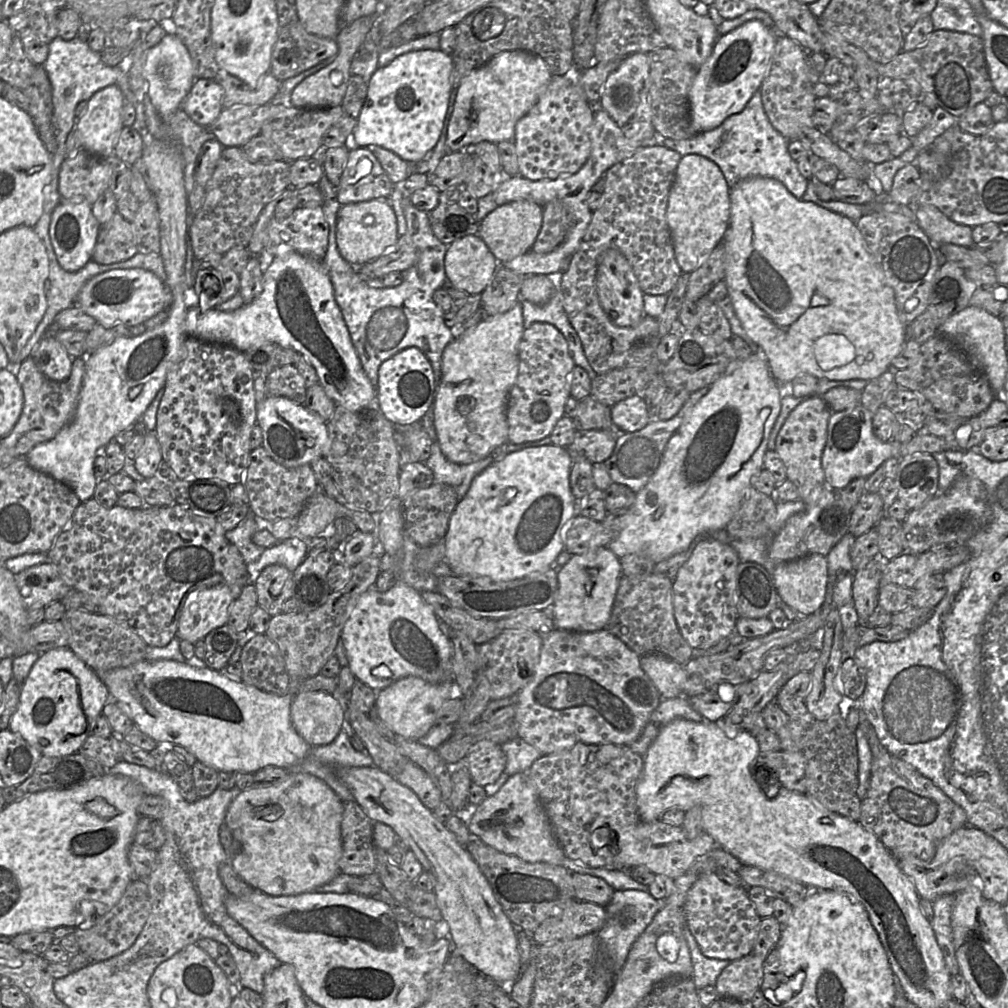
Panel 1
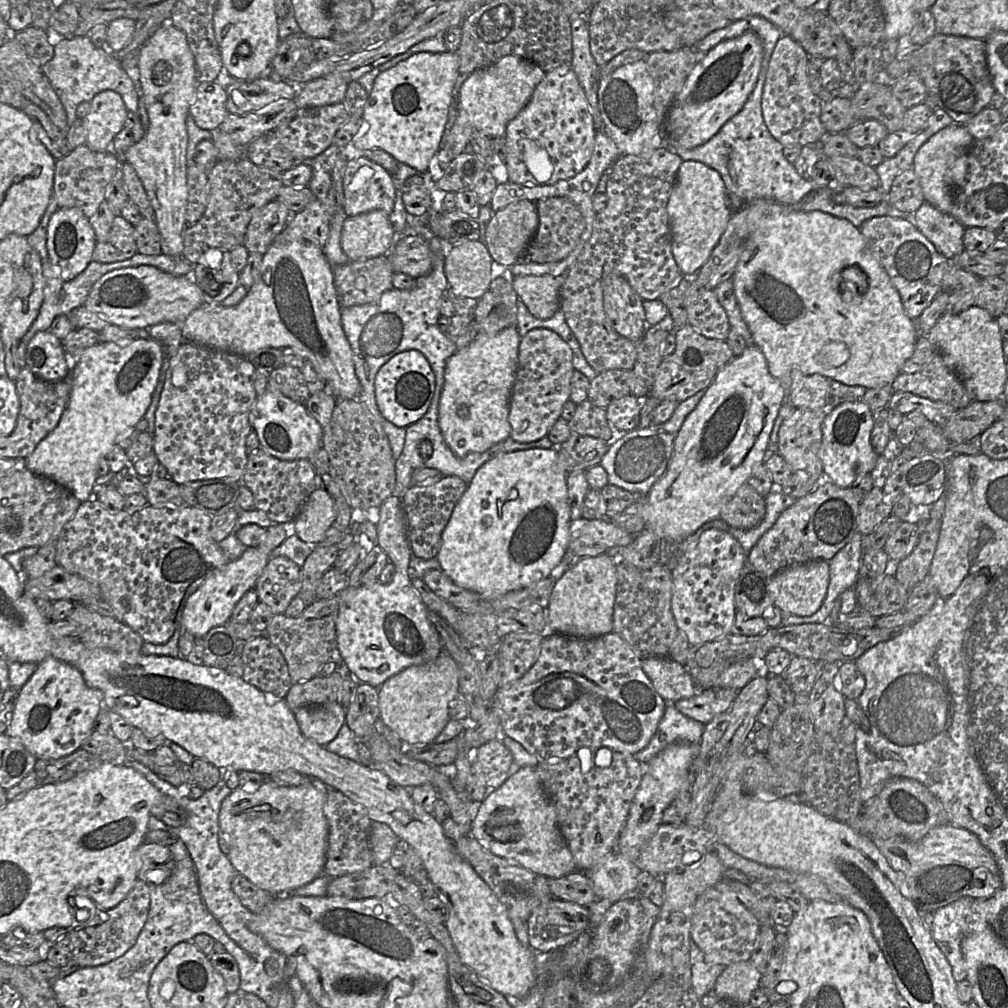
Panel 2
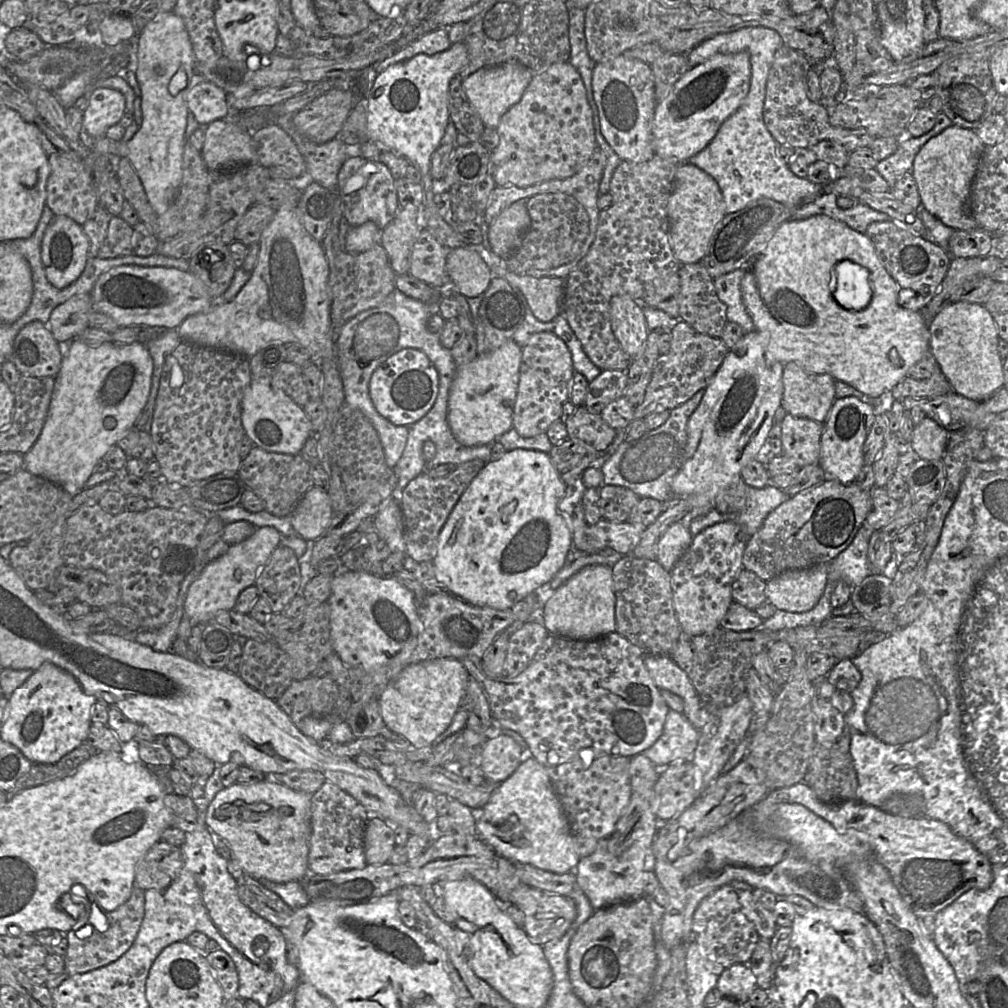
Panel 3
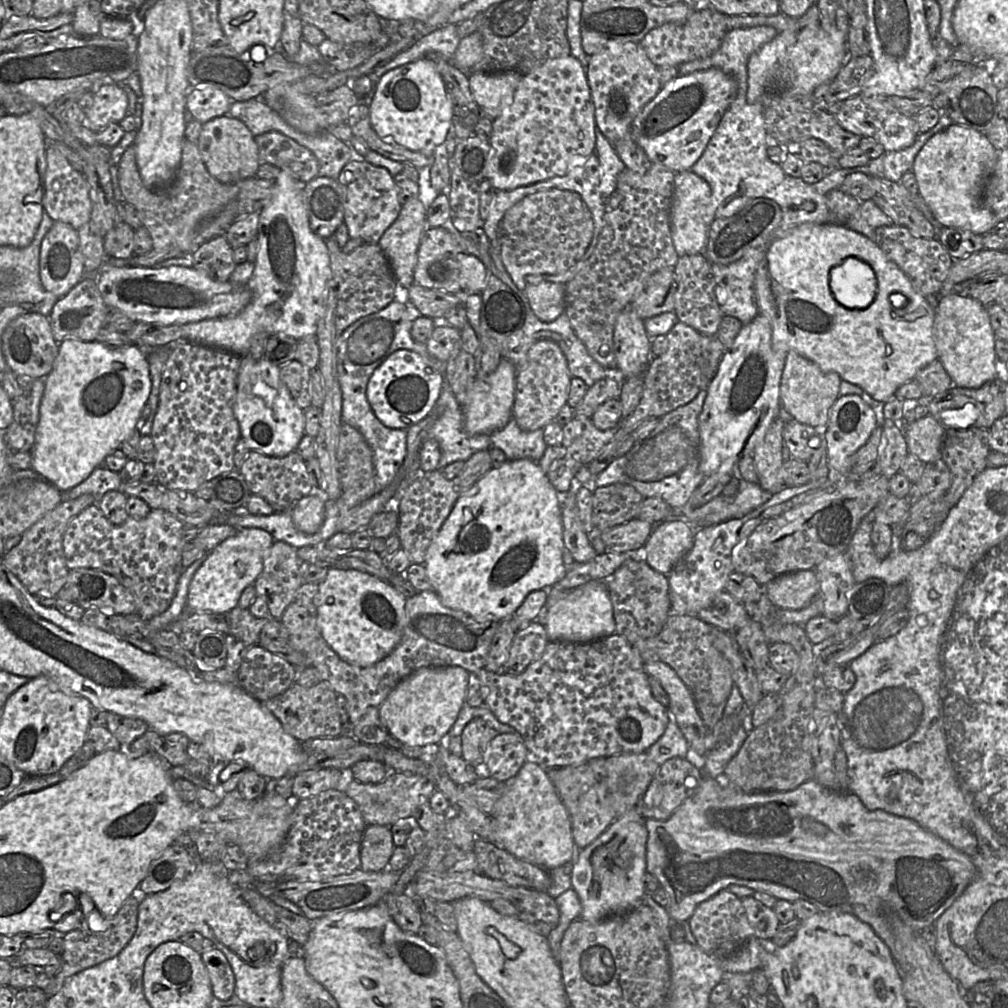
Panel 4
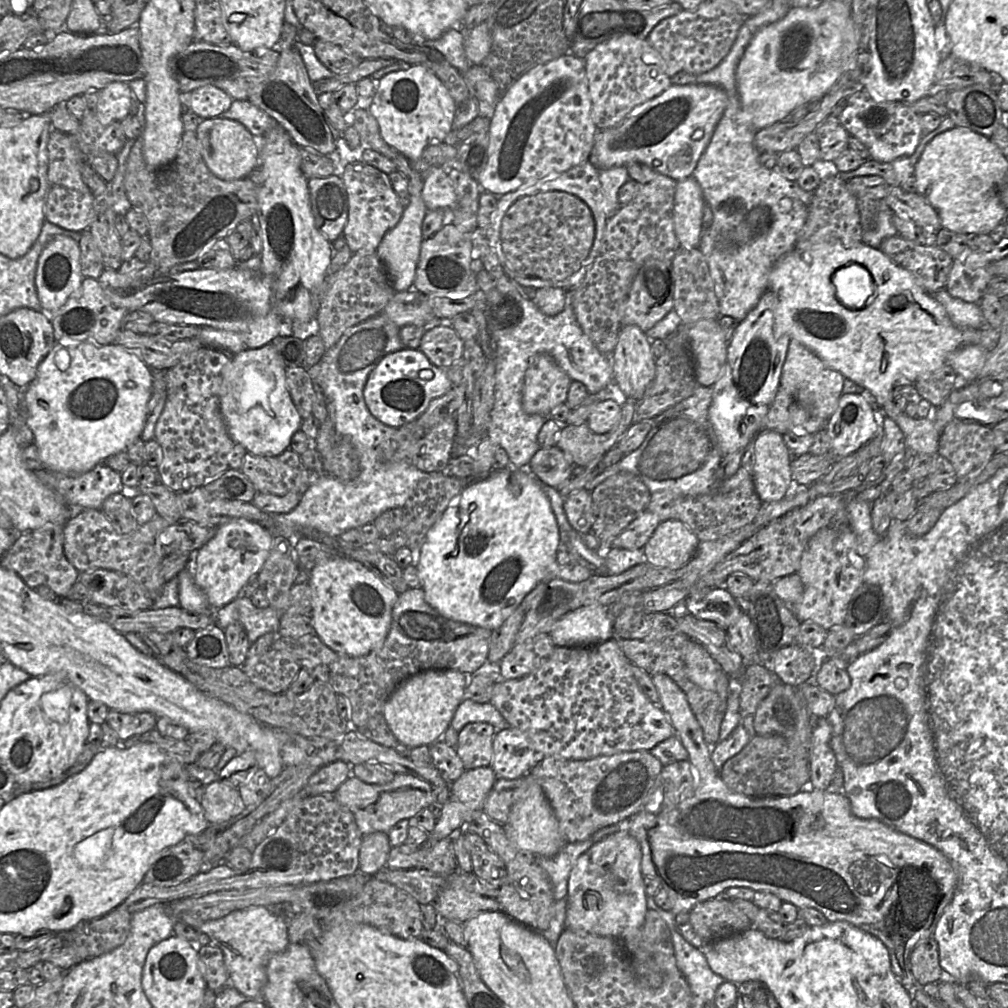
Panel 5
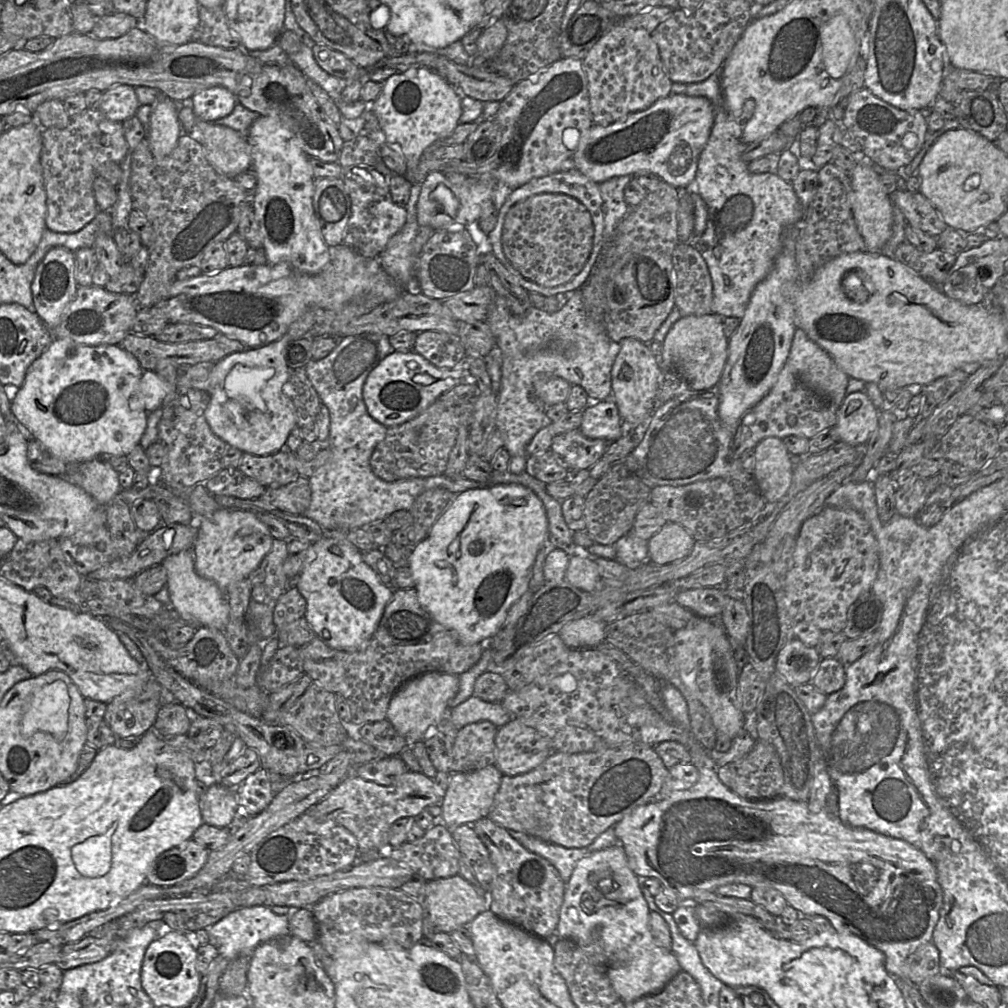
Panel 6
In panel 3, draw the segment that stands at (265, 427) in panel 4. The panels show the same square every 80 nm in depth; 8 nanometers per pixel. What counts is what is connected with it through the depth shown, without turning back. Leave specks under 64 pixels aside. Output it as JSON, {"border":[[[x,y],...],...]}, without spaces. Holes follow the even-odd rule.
{"border":[[[271,375],[253,379],[241,402],[241,422],[255,446],[267,452],[299,454],[306,440],[315,435],[303,407],[297,405],[283,390],[276,387]]]}

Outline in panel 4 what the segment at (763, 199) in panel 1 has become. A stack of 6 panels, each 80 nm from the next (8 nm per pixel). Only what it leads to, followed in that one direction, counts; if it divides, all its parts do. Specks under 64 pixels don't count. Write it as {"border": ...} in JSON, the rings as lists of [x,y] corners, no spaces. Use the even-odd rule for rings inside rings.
{"border":[[[803,223],[783,237],[777,238],[769,245],[765,258],[759,264],[755,276],[755,295],[759,314],[765,316],[772,329],[772,344],[775,350],[783,350],[788,353],[794,350],[801,356],[815,363],[824,372],[835,372],[842,380],[857,385],[863,389],[874,400],[886,403],[896,390],[905,382],[914,379],[919,370],[937,359],[937,349],[933,334],[933,324],[935,319],[935,309],[930,306],[927,299],[921,295],[913,286],[910,278],[882,251],[882,249],[868,237],[850,230],[842,225]],[[848,257],[857,258],[867,263],[874,271],[877,280],[877,291],[873,302],[865,309],[847,309],[840,305],[831,292],[830,271]]]}

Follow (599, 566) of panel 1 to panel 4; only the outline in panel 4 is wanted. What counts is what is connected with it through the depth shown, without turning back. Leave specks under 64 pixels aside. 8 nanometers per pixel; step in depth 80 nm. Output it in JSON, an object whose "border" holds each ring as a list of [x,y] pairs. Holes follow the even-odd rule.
{"border":[[[591,580],[570,590],[544,613],[540,621],[550,641],[590,642],[615,633],[612,602],[604,580]]]}

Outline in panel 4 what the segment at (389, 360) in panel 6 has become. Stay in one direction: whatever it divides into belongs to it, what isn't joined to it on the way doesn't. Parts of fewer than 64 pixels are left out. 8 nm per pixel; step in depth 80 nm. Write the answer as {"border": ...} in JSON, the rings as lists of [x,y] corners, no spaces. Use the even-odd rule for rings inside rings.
{"border":[[[399,349],[392,353],[370,377],[366,395],[377,418],[387,427],[408,429],[434,408],[445,378],[430,366],[430,361],[415,351]]]}

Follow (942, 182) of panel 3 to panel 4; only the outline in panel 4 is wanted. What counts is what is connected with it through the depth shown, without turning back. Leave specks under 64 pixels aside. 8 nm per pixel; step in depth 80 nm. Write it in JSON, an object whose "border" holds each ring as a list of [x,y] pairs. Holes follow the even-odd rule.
{"border":[[[954,123],[923,145],[914,160],[912,172],[919,195],[932,211],[938,225],[980,235],[992,230],[997,219],[985,205],[983,192],[997,160],[998,151],[985,134]]]}

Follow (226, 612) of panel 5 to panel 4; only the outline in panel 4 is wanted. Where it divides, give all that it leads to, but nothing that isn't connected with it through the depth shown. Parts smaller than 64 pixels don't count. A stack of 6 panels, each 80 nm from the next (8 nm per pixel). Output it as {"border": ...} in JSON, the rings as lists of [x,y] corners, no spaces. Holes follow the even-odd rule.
{"border":[[[238,606],[226,613],[229,633],[241,640],[245,647],[258,644],[260,632],[269,618],[257,618],[249,609]]]}

